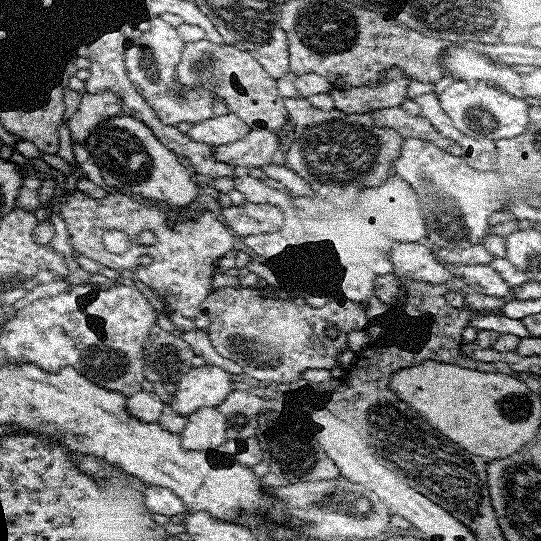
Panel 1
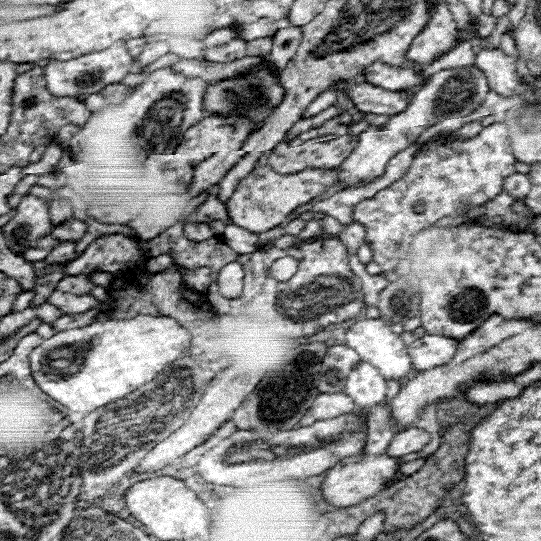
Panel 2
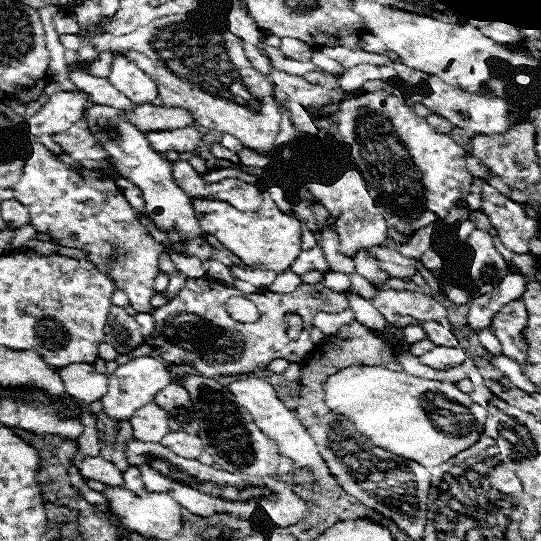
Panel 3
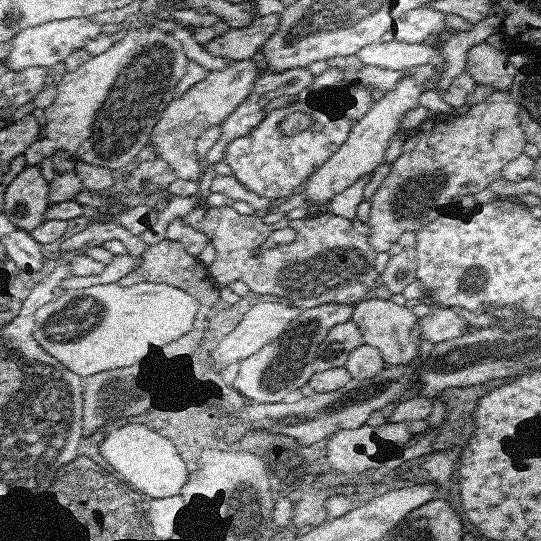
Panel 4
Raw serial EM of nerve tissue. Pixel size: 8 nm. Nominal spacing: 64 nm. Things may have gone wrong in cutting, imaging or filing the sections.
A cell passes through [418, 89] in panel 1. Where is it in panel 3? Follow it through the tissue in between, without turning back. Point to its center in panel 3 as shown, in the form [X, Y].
[353, 79]

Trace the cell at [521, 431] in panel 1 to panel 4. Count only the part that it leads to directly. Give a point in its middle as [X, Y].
[136, 320]

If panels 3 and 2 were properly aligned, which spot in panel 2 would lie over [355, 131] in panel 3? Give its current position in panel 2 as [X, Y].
[191, 104]

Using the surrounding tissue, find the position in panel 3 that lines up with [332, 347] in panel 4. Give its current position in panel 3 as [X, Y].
[181, 414]

